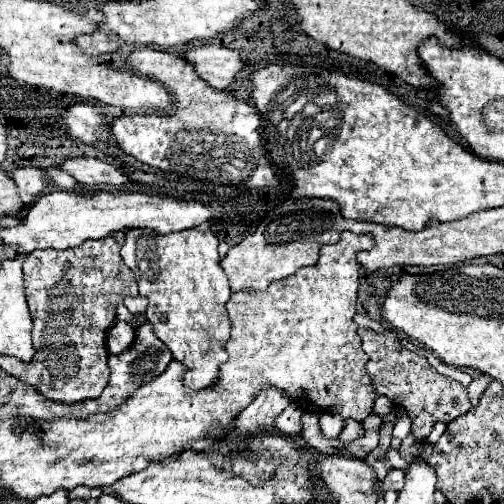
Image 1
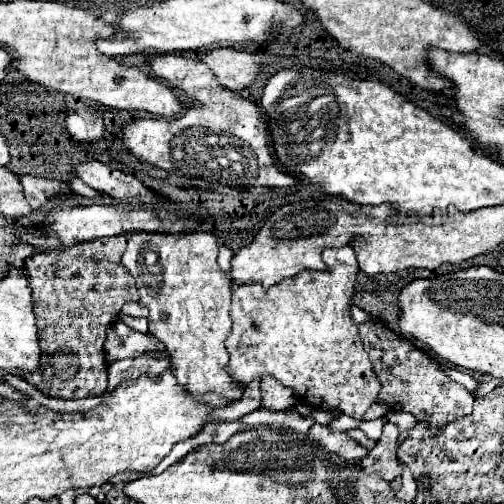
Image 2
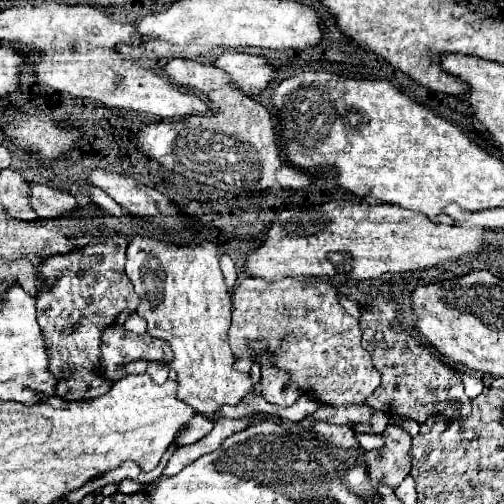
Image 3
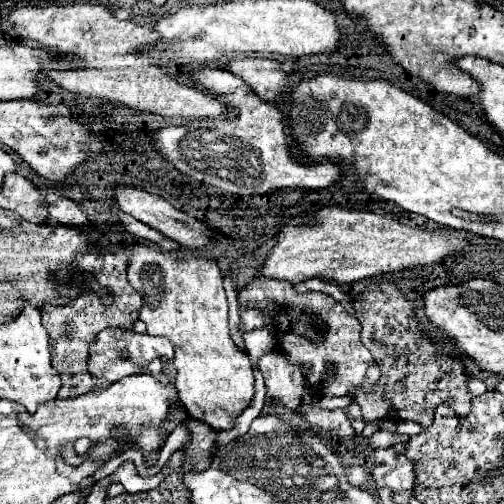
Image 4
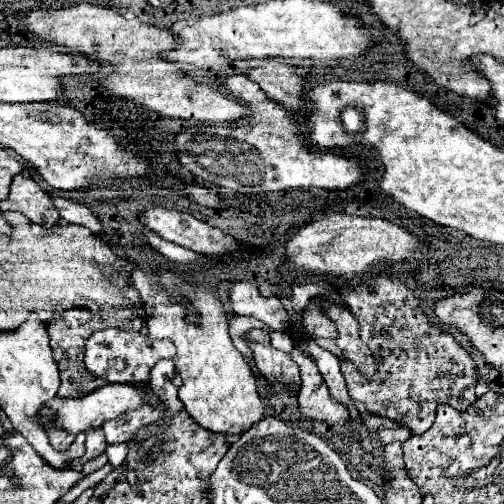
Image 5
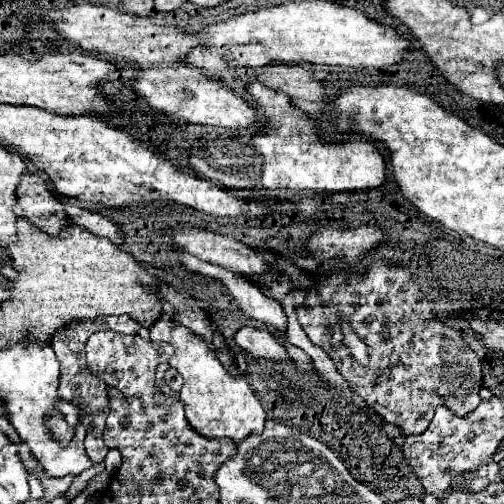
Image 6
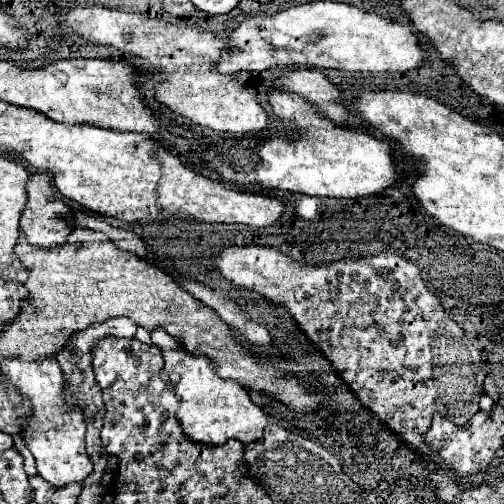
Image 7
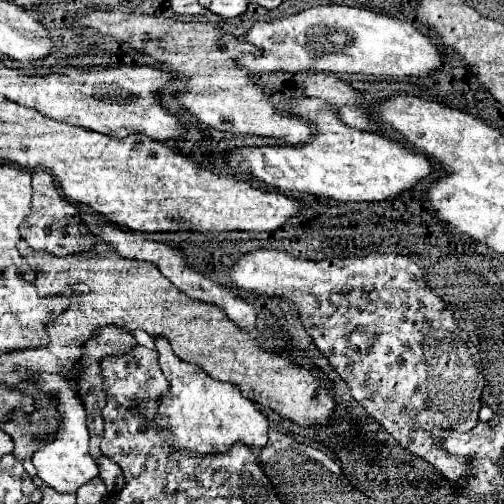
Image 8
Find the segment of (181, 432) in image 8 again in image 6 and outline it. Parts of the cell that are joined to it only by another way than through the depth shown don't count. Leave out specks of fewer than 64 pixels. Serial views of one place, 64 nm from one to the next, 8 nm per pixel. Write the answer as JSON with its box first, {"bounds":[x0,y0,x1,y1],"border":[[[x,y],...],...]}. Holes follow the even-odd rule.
{"bounds":[150,302,266,440],"border":[[[164,302],[164,312],[160,320],[150,328],[150,340],[166,342],[174,346],[174,354],[170,356],[168,364],[170,368],[176,368],[184,384],[180,388],[180,400],[184,402],[186,420],[204,438],[232,438],[232,440],[244,440],[250,434],[260,434],[264,430],[266,412],[258,400],[258,396],[252,392],[248,380],[244,374],[238,374],[236,378],[230,376],[230,372],[216,360],[210,348],[206,348],[204,340],[200,336],[190,334],[184,326],[176,324],[172,320],[174,312]]]}

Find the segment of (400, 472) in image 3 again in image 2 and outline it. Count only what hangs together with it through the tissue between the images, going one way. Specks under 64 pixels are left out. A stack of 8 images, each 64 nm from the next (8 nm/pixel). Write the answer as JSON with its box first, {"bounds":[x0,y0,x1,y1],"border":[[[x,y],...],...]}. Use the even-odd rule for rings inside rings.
{"bounds":[362,422,402,482],"border":[[[386,422],[376,448],[372,448],[362,458],[362,468],[382,474],[386,482],[392,482],[394,478],[402,476],[402,466],[398,458],[398,438],[400,438],[400,428],[396,424]]]}

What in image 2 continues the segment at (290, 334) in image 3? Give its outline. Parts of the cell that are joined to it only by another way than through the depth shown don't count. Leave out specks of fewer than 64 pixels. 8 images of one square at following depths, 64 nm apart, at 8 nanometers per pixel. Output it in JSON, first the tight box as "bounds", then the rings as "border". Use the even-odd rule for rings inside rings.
{"bounds":[228,246,380,420],"border":[[[352,246],[326,248],[322,258],[328,266],[326,272],[304,270],[294,278],[282,280],[270,288],[246,288],[246,284],[232,288],[232,330],[228,334],[228,352],[230,364],[228,372],[244,388],[252,382],[254,376],[272,374],[282,384],[292,388],[302,402],[312,408],[336,410],[356,420],[362,420],[362,414],[376,402],[380,382],[372,370],[368,354],[362,348],[358,326],[350,316],[350,300],[354,292],[354,280],[358,274],[358,262]]]}

